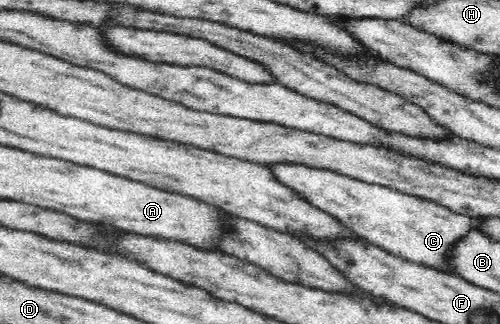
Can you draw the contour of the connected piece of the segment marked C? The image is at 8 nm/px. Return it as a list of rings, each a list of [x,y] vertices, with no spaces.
[[[276,164],[270,166],[276,177],[296,189],[304,199],[320,209],[338,217],[354,233],[382,250],[420,264],[454,275],[450,256],[458,242],[462,242],[472,229],[472,217],[456,214],[437,202],[336,174],[331,170],[320,170],[301,164]]]

